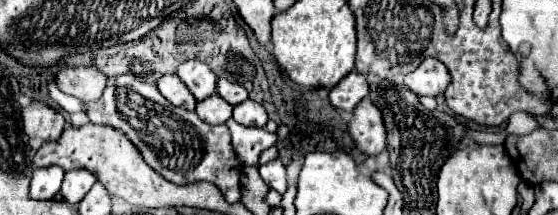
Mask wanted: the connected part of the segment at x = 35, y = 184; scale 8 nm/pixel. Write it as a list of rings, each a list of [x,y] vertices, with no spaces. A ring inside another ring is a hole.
[[[59,167],[35,169],[31,187],[29,187],[31,199],[53,199],[55,193],[59,193],[59,189],[61,189],[63,175],[65,175],[65,171]]]

